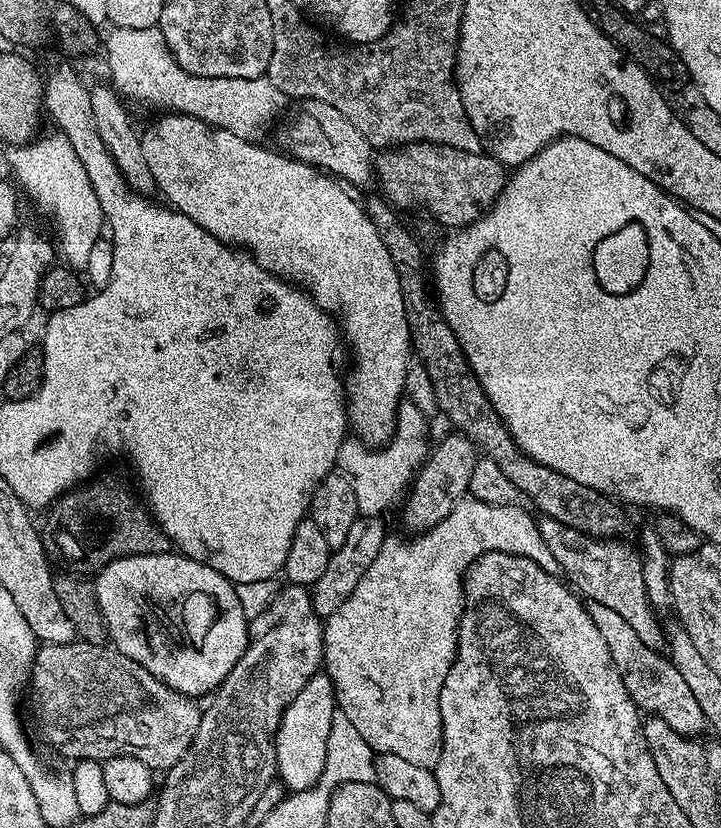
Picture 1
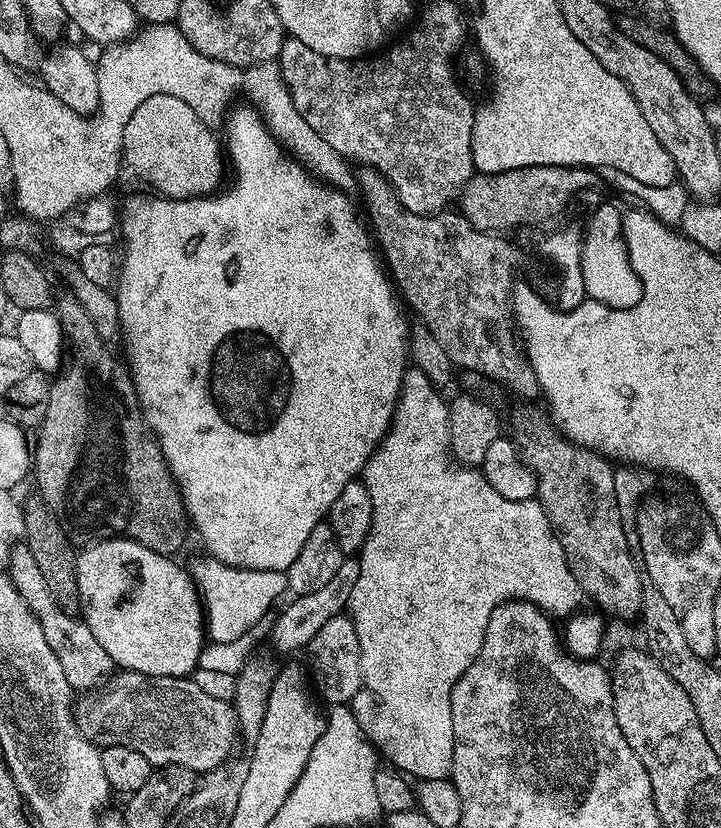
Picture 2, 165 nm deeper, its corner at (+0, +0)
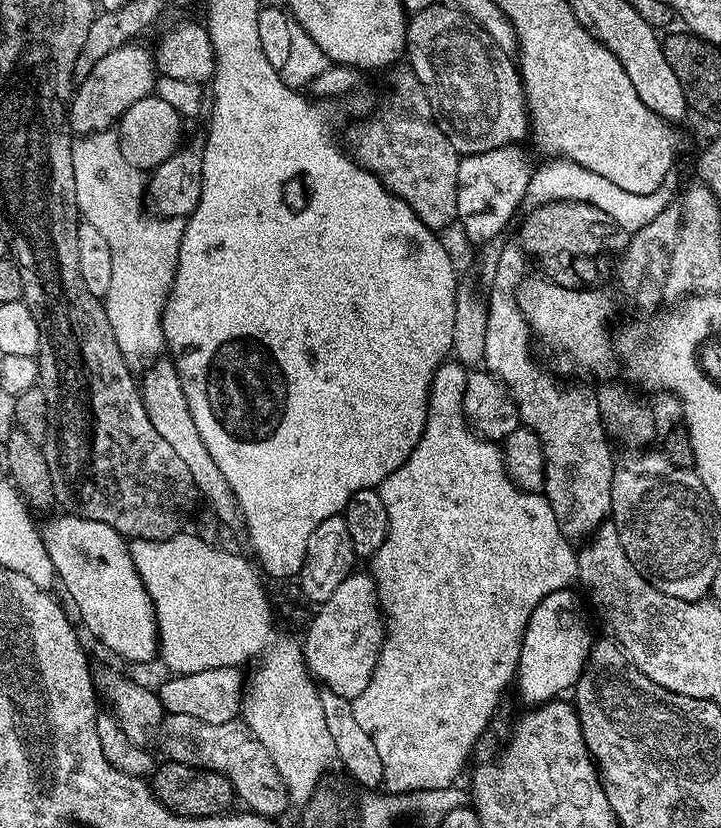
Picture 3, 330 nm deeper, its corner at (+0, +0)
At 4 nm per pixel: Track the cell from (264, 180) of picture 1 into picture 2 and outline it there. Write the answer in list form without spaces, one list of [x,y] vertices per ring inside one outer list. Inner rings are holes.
[[[158,91],[154,97],[146,98],[126,122],[123,163],[127,167],[129,164],[150,187],[157,188],[161,197],[174,200],[211,197],[221,187],[224,172],[226,176],[226,156],[221,141],[219,144],[211,131],[215,132],[183,100]]]

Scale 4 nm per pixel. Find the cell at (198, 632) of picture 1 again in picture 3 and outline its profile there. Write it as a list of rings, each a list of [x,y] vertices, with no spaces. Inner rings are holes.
[[[59,514],[48,525],[42,528],[42,539],[44,541],[44,549],[52,563],[52,571],[64,583],[64,588],[68,591],[68,596],[72,599],[74,607],[80,611],[80,620],[88,627],[88,632],[96,640],[101,640],[110,651],[116,656],[121,656],[124,660],[133,660],[136,664],[144,664],[147,660],[155,661],[158,656],[158,633],[156,631],[156,608],[152,604],[150,594],[146,590],[146,586],[142,582],[142,578],[138,574],[138,570],[132,561],[132,554],[129,545],[126,543],[125,537],[121,536],[119,532],[115,532],[110,526],[106,526],[106,522],[94,522],[87,520],[81,516],[74,516],[71,514]]]

